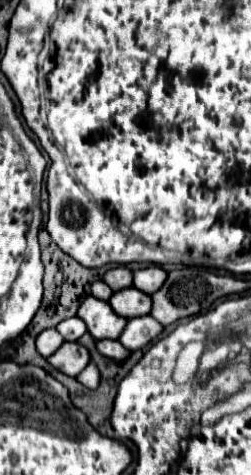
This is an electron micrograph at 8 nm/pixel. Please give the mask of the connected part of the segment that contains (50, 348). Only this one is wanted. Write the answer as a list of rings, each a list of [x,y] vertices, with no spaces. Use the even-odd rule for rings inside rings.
[[[55,328],[51,330],[43,330],[39,336],[37,336],[37,350],[41,356],[49,358],[53,352],[59,350],[59,346],[63,344],[63,336],[59,336],[59,332]]]

